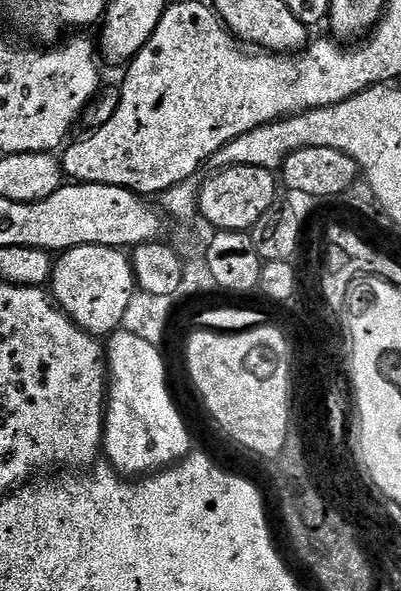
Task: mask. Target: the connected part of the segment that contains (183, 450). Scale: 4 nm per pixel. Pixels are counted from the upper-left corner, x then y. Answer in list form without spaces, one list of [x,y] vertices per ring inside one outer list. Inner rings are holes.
[[[125,329],[116,330],[108,337],[105,348],[109,389],[105,405],[104,436],[102,449],[108,465],[122,477],[141,478],[154,472],[176,465],[192,451],[192,431],[187,429],[184,415],[171,406],[165,394],[164,363],[166,357],[159,346],[137,333]]]

